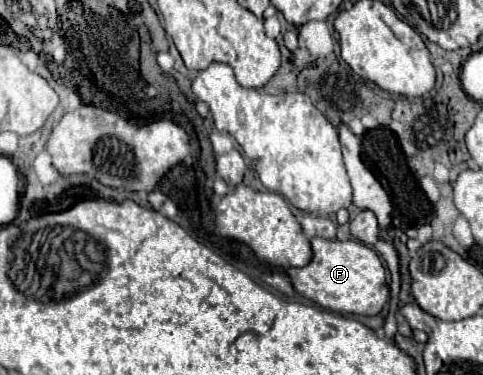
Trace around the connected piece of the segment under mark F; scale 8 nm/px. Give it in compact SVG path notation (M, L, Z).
M311 239L313 257L305 267L289 267L285 273L291 279L295 291L323 309L347 315L377 315L389 295L385 285L385 269L379 255L359 241L339 239Z

